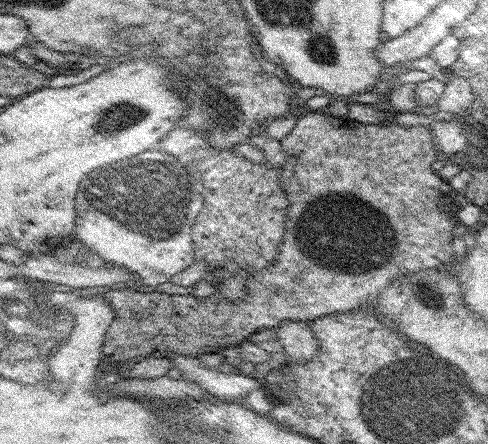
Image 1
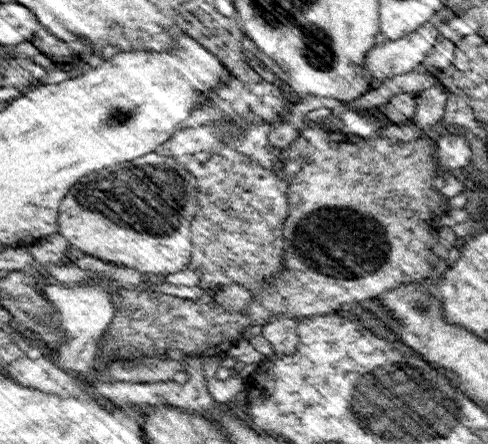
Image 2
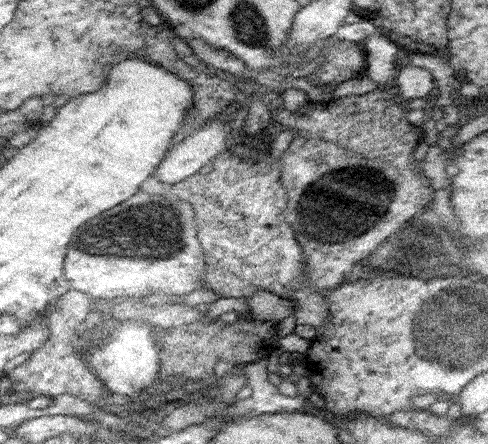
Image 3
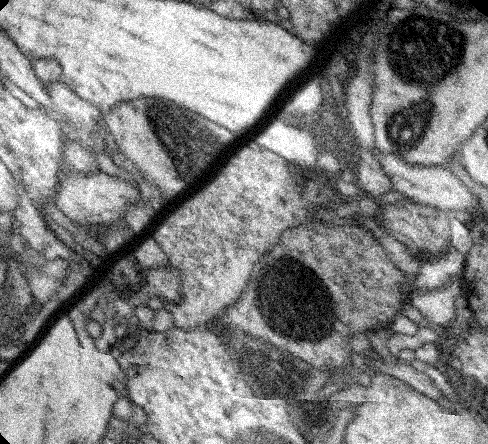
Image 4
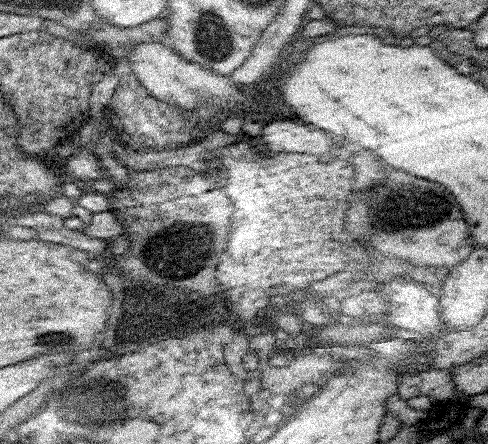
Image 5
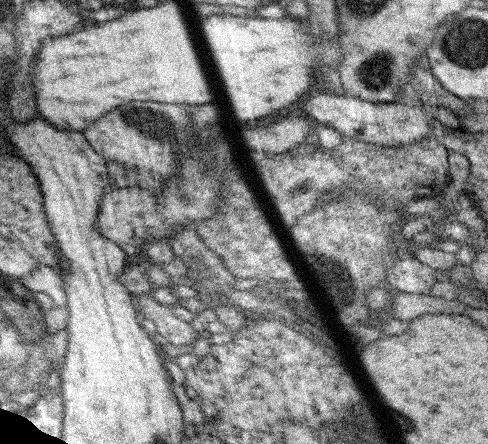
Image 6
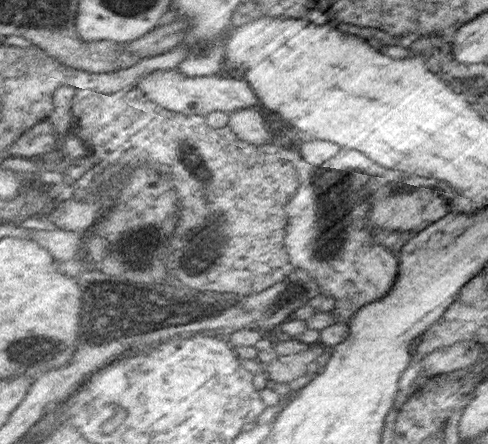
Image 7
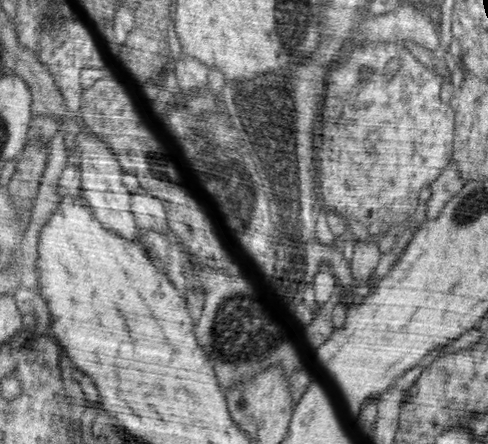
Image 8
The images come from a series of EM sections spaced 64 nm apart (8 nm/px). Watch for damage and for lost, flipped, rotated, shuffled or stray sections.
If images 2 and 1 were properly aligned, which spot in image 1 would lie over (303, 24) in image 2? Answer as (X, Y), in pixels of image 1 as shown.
(307, 16)

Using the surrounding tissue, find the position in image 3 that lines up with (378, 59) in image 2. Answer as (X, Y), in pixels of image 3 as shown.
(309, 21)

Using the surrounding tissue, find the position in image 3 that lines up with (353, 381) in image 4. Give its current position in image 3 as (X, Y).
(445, 183)

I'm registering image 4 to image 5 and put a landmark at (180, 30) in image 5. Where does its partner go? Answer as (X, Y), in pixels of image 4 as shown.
(434, 144)

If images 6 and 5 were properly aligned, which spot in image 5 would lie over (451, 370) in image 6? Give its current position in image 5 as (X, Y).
(32, 286)

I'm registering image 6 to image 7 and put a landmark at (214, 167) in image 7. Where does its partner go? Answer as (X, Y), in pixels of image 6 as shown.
(282, 183)

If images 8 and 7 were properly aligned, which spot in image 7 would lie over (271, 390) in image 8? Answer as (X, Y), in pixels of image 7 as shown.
(398, 210)

